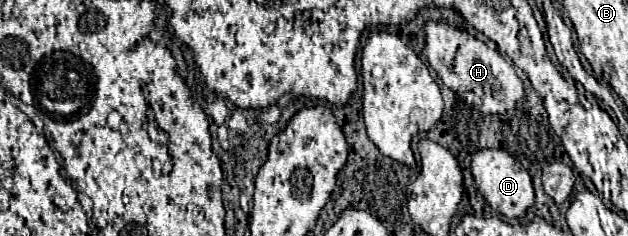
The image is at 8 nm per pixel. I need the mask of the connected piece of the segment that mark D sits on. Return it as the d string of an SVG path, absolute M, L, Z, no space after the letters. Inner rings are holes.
M489 148L477 150L471 156L471 174L475 178L475 184L477 184L479 192L487 200L487 204L493 210L497 210L499 214L507 216L507 218L523 216L527 212L527 208L535 202L529 172L521 166L519 160L515 160L511 154L507 154L501 148L497 148L497 150L489 150Z

